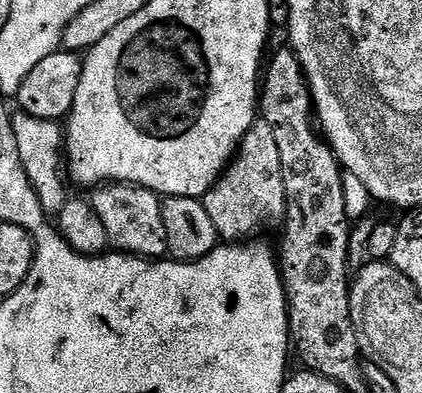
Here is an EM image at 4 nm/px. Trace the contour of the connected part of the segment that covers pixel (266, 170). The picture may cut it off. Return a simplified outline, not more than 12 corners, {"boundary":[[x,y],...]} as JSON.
{"boundary":[[257,119],[202,198],[220,241],[286,217],[270,123]]}

